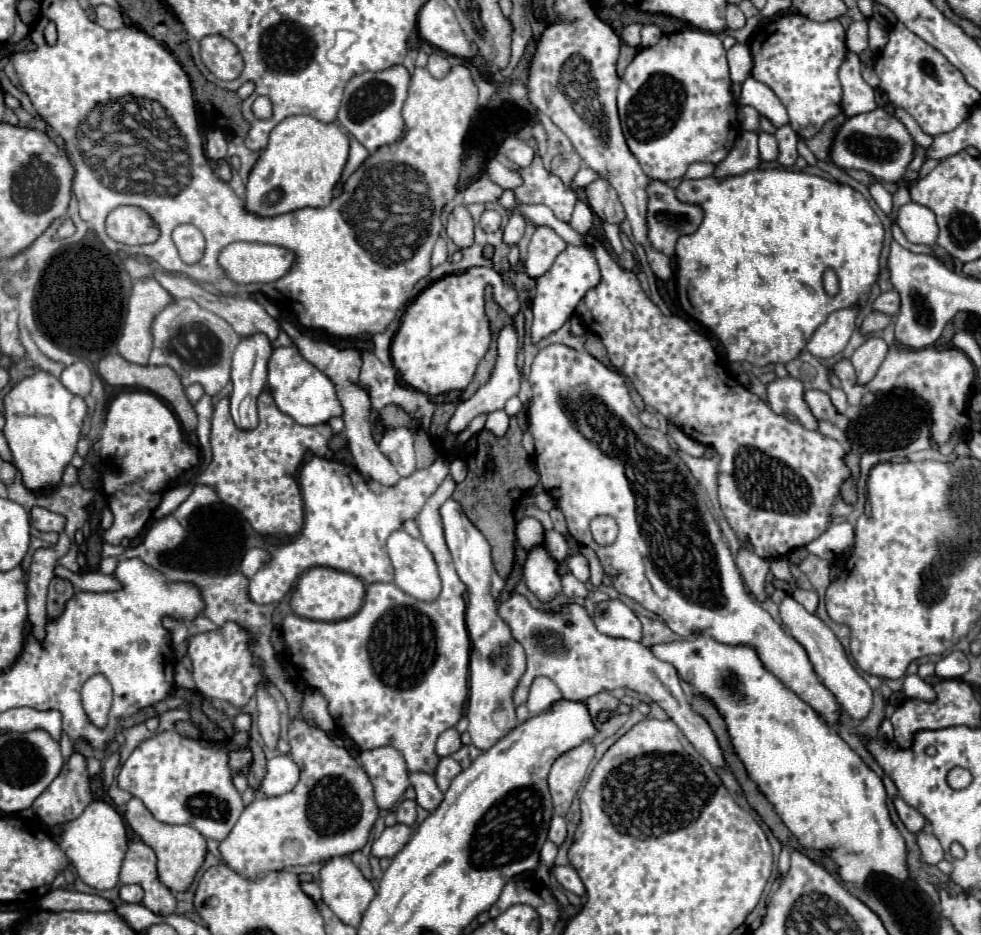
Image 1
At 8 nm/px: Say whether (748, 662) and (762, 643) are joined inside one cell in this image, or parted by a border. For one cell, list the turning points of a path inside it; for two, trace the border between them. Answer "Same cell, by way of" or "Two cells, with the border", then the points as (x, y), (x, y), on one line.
Two cells, with the border (701, 635), (711, 636), (722, 644), (751, 646), (758, 653), (758, 658), (760, 658), (764, 668), (774, 674), (784, 686), (787, 686), (794, 693)

